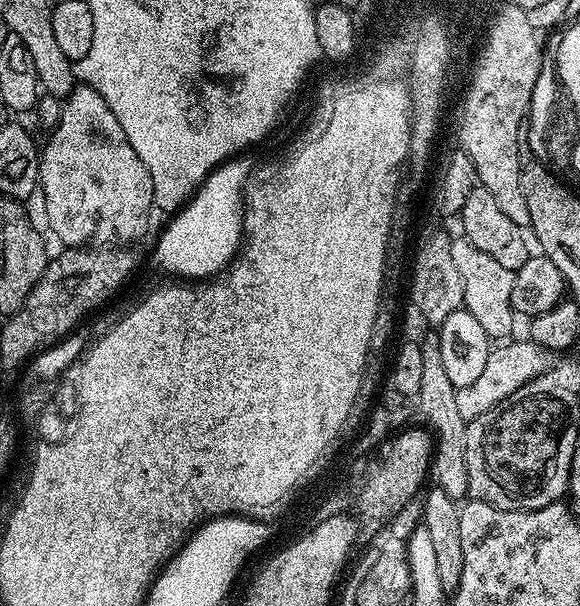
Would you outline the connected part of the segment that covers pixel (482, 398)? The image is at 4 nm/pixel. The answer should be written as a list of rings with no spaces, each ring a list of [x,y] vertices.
[[[508,339],[497,344],[500,345],[497,349],[496,346],[489,348],[486,364],[484,364],[478,379],[469,386],[457,388],[458,412],[464,421],[473,421],[478,419],[478,415],[486,415],[486,411],[490,411],[490,407],[494,407],[502,399],[506,399],[506,395],[514,395],[514,391],[518,391],[518,387],[530,383],[530,379],[552,369],[554,364],[553,350],[542,347],[531,339],[512,340]]]

